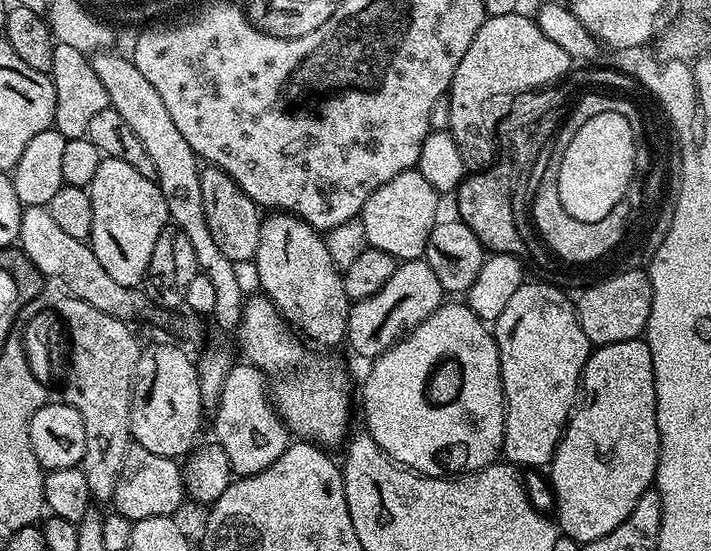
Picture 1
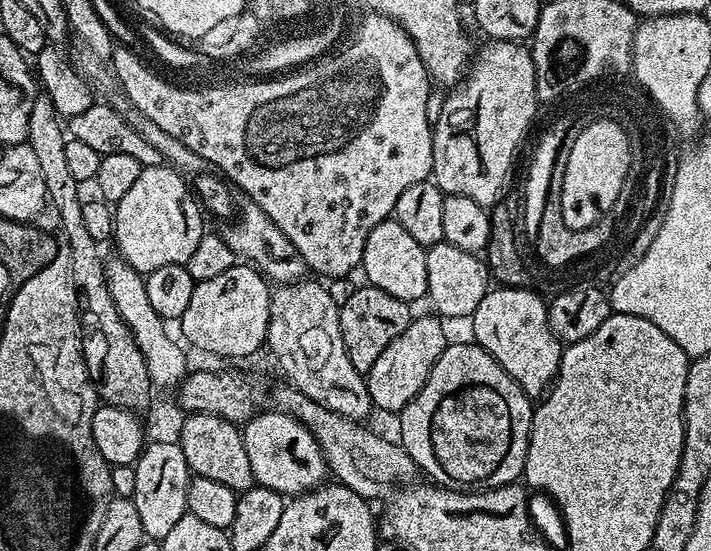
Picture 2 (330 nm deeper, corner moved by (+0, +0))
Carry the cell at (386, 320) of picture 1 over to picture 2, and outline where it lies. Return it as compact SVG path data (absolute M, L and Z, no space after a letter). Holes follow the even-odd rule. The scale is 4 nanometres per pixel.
M435 314L417 315L410 326L406 326L406 330L402 330L402 334L390 342L390 346L382 350L382 355L366 373L373 409L380 411L381 408L384 412L399 414L415 398L418 390L422 390L434 362L438 362L442 350L450 343L450 337L444 333L444 324L445 321Z

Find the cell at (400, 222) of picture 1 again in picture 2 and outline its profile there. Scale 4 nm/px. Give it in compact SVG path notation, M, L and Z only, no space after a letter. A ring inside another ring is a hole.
M395 218L378 222L378 226L370 230L370 238L366 238L366 250L360 259L360 268L371 287L386 290L386 294L394 294L394 298L417 302L427 297L426 249L414 242L413 236Z

